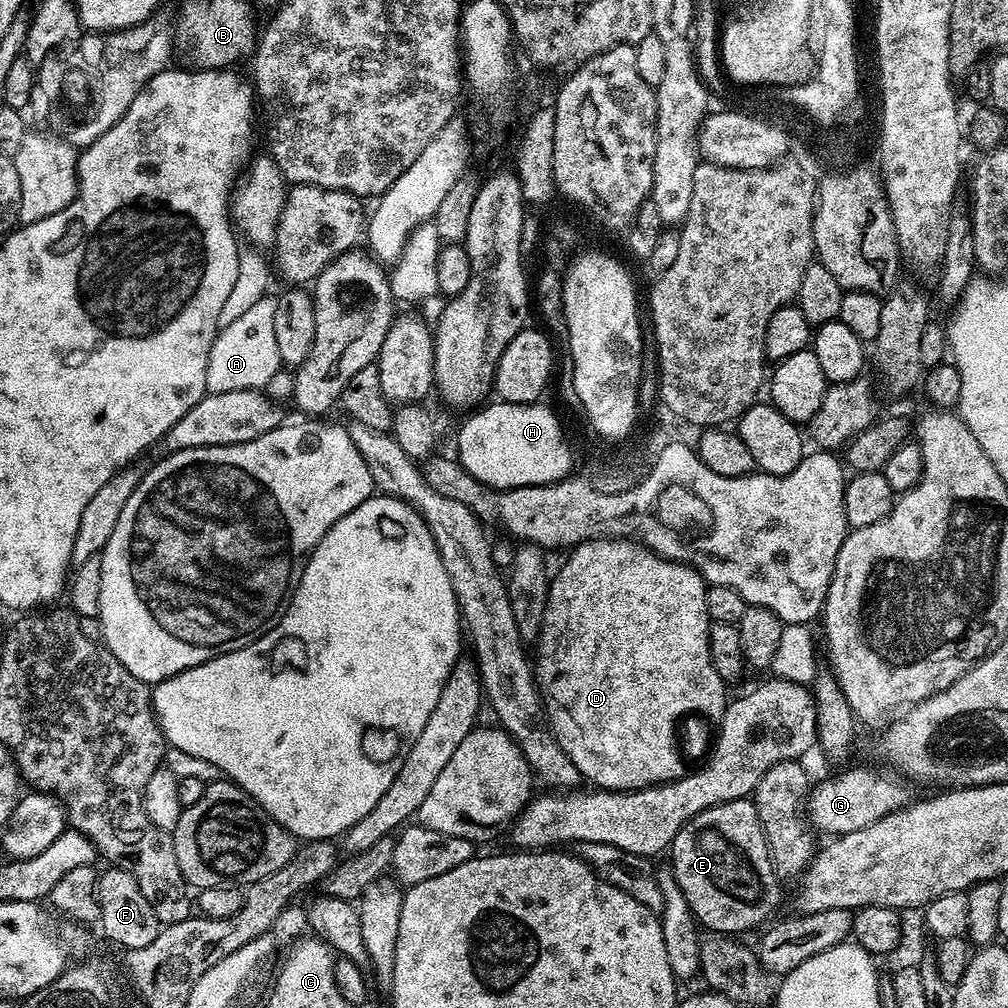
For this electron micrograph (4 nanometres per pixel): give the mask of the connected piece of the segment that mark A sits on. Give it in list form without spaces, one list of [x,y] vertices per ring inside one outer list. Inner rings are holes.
[[[263,296],[246,314],[230,326],[217,331],[210,346],[210,358],[206,366],[208,392],[229,392],[230,390],[263,390],[276,371],[282,368],[278,354],[278,342],[274,342],[274,310],[276,296]]]

